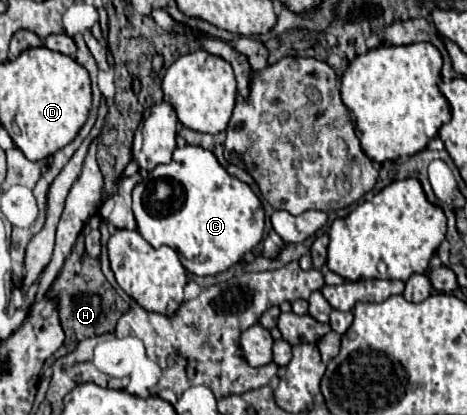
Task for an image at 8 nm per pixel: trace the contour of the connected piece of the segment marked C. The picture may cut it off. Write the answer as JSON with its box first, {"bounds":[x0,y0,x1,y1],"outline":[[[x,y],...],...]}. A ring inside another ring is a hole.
{"bounds":[132,145,264,275],"outline":[[[184,145],[178,147],[168,165],[154,167],[132,191],[132,213],[138,225],[138,233],[154,247],[168,245],[178,251],[180,261],[188,273],[194,275],[216,275],[236,265],[244,253],[254,249],[264,233],[264,209],[250,185],[228,175],[218,163],[212,151],[204,147]]]}

